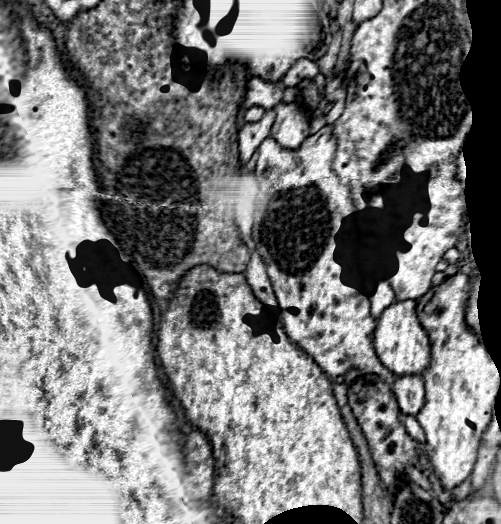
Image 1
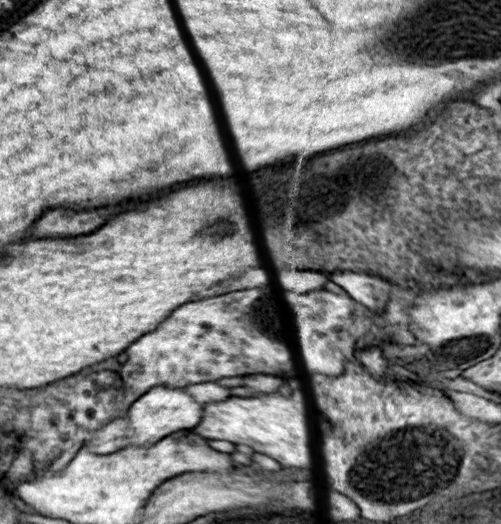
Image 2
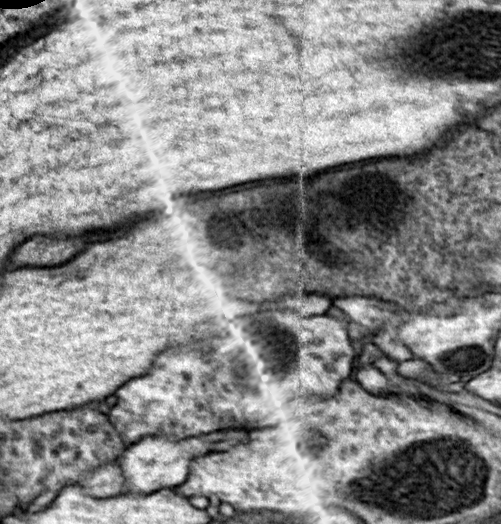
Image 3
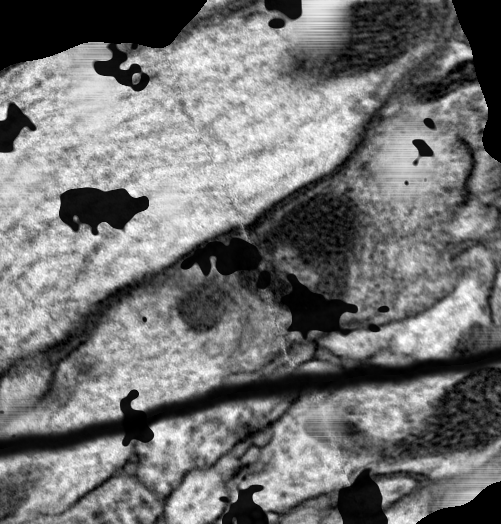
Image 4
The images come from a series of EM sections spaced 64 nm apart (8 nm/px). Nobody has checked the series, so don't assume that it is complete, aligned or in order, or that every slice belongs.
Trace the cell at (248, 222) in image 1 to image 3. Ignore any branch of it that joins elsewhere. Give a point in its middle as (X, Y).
(310, 305)

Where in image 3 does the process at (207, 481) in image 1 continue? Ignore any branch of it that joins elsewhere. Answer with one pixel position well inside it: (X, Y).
(39, 251)

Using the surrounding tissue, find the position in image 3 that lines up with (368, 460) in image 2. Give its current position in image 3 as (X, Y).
(374, 473)

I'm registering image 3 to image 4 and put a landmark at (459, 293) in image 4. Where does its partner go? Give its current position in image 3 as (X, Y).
(476, 318)

